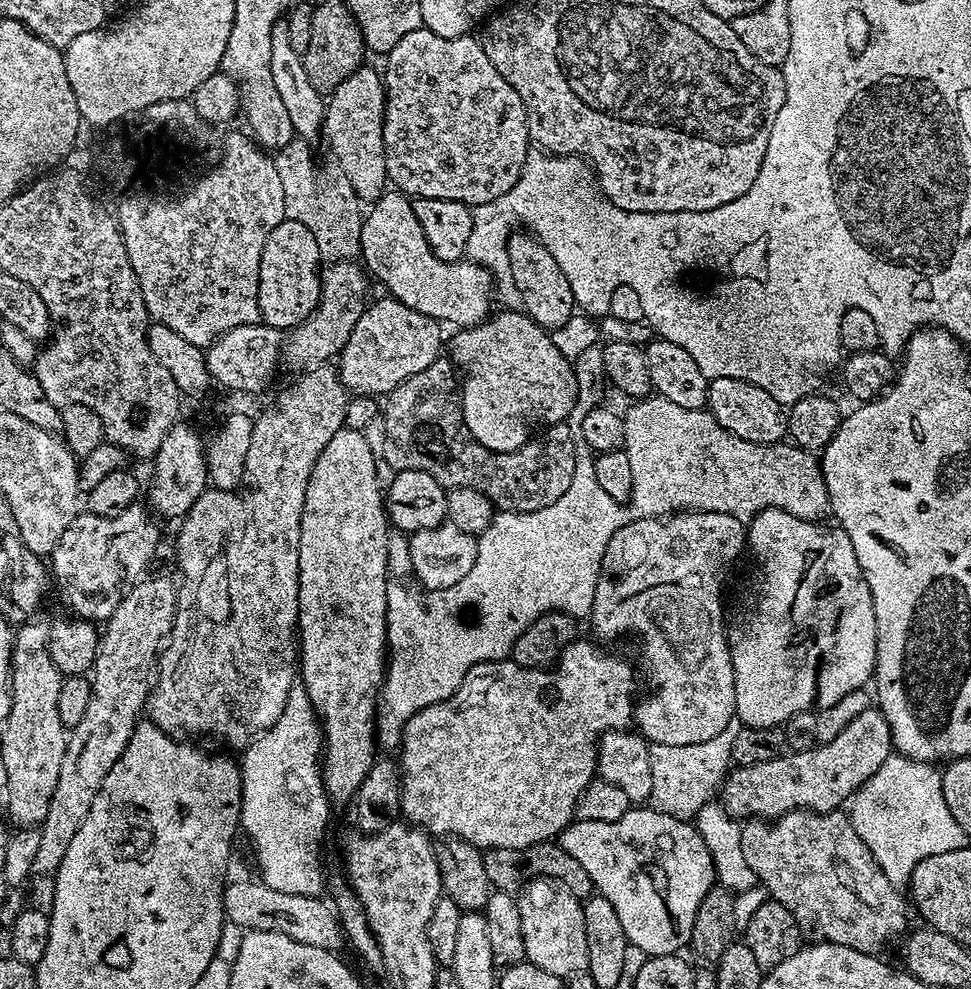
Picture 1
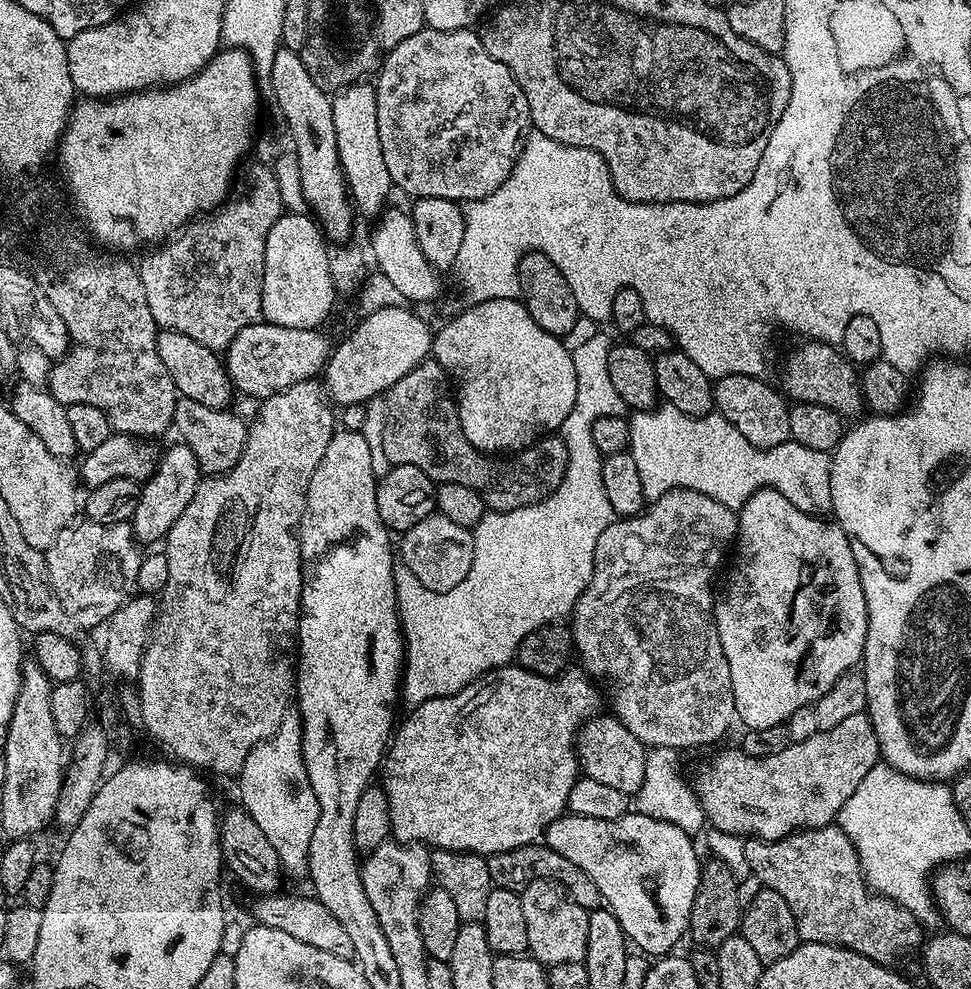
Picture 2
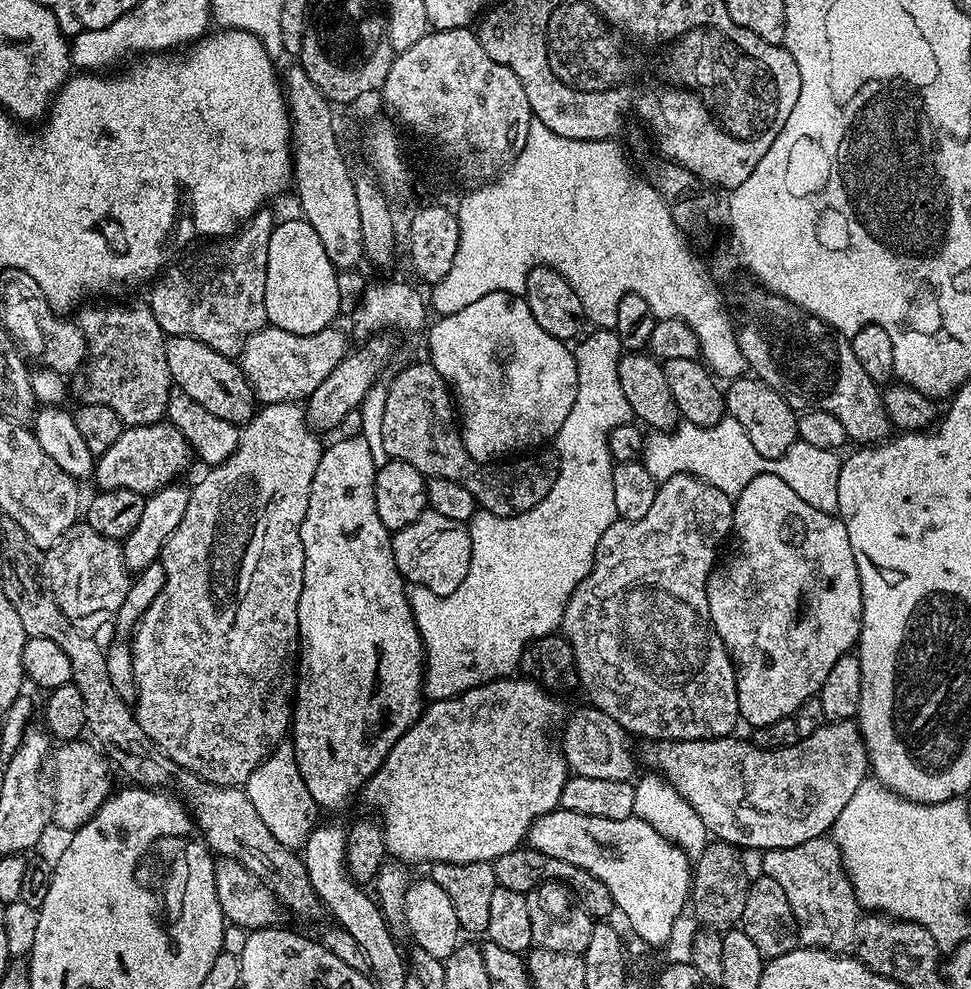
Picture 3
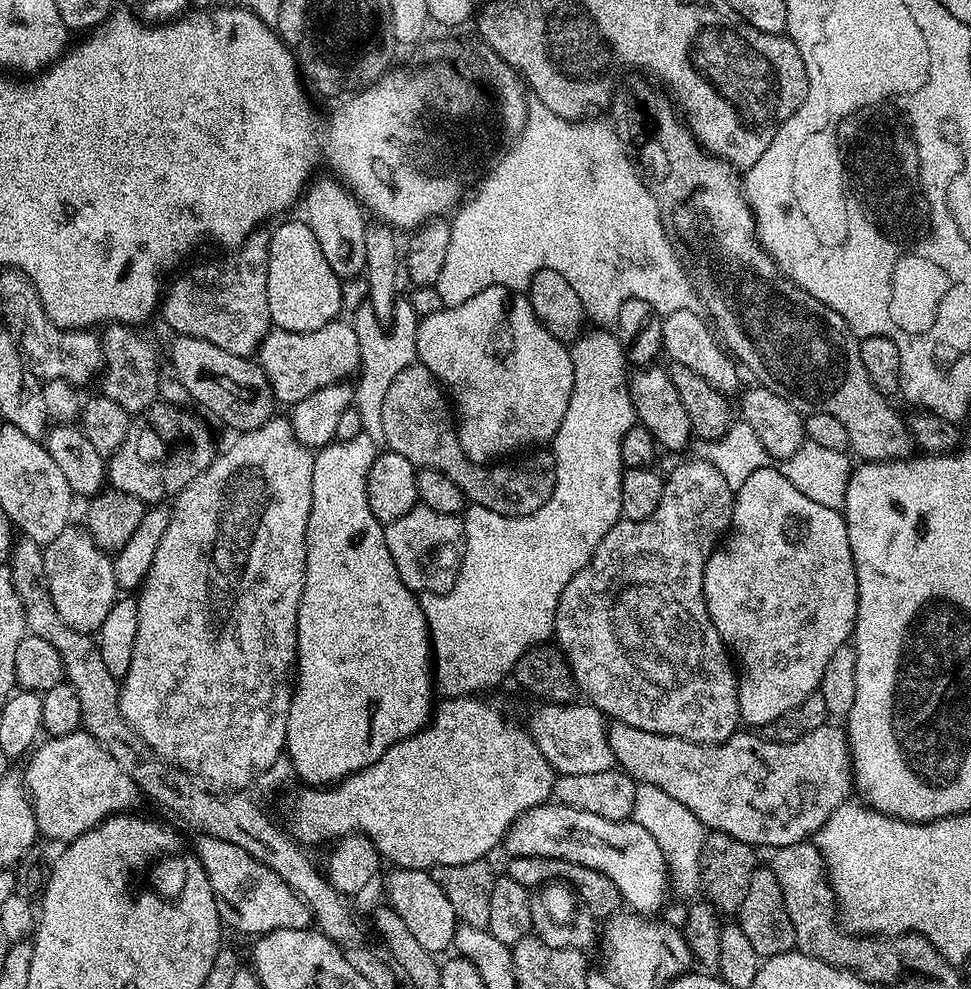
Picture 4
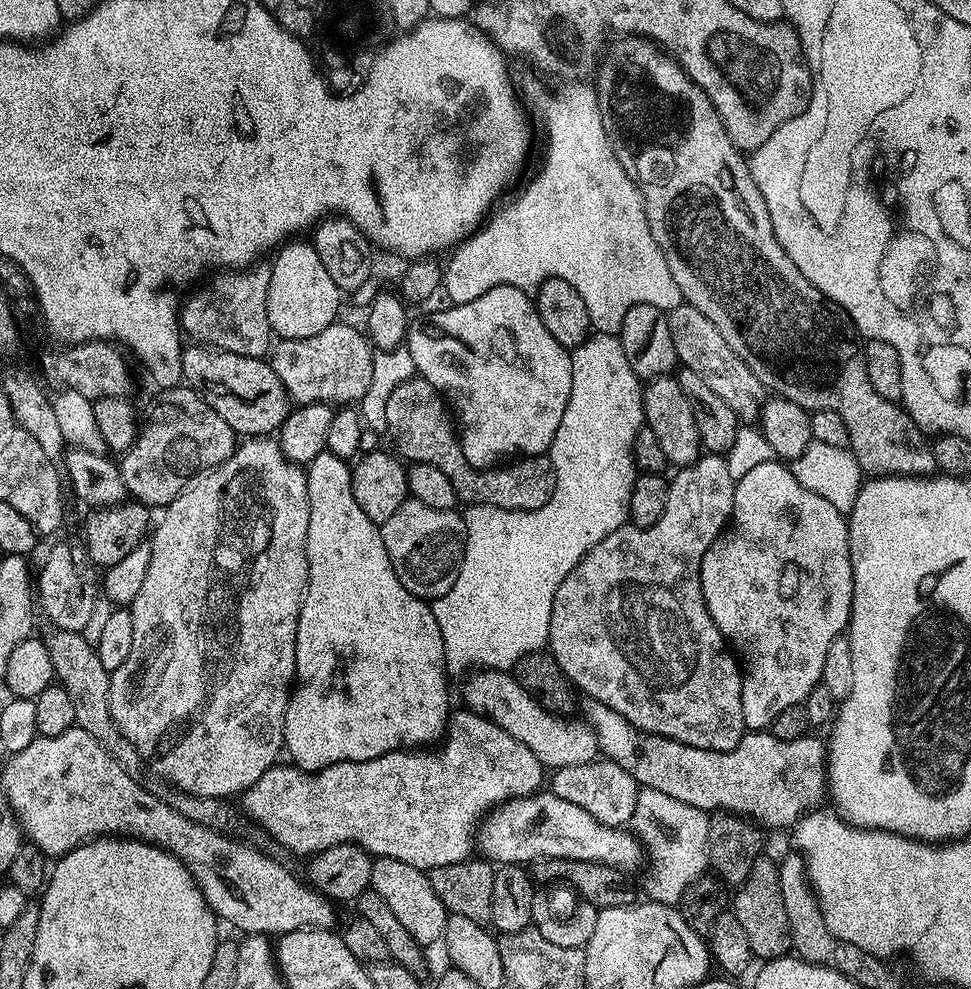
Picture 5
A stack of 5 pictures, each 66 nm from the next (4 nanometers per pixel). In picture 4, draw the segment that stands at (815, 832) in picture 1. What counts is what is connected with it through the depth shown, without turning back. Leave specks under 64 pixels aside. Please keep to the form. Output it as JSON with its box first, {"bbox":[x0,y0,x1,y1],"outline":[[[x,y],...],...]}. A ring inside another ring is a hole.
{"bbox":[770,843,861,969],"outline":[[[815,843],[791,844],[785,848],[775,849],[771,853],[770,867],[778,886],[782,886],[782,898],[786,902],[786,914],[794,922],[796,948],[802,954],[813,956],[827,964],[855,969],[861,963],[861,950],[849,936],[842,936],[832,923],[832,896],[825,887],[821,869],[826,864],[823,852]]]}

